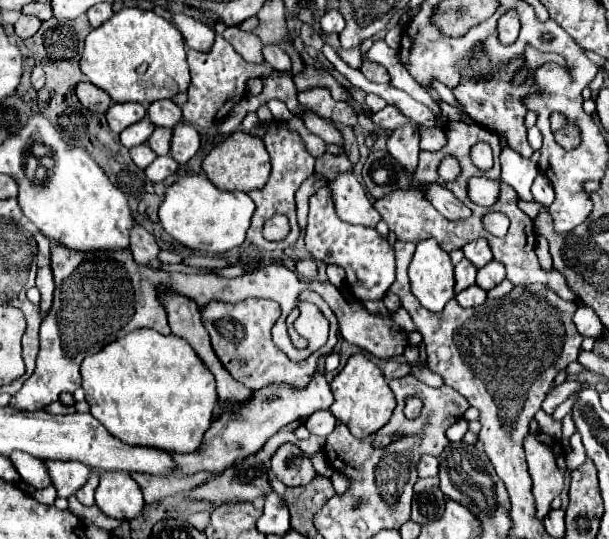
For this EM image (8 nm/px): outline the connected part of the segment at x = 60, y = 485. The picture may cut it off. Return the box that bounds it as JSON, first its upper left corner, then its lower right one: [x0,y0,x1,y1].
[44,461,90,497]

